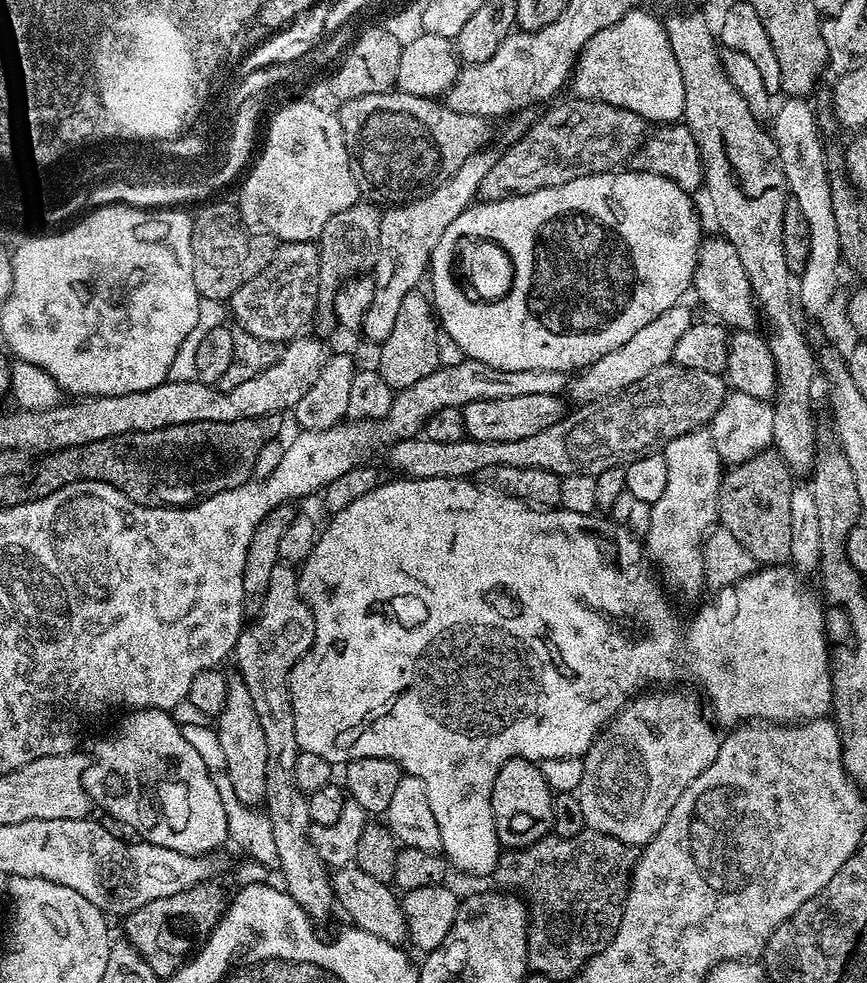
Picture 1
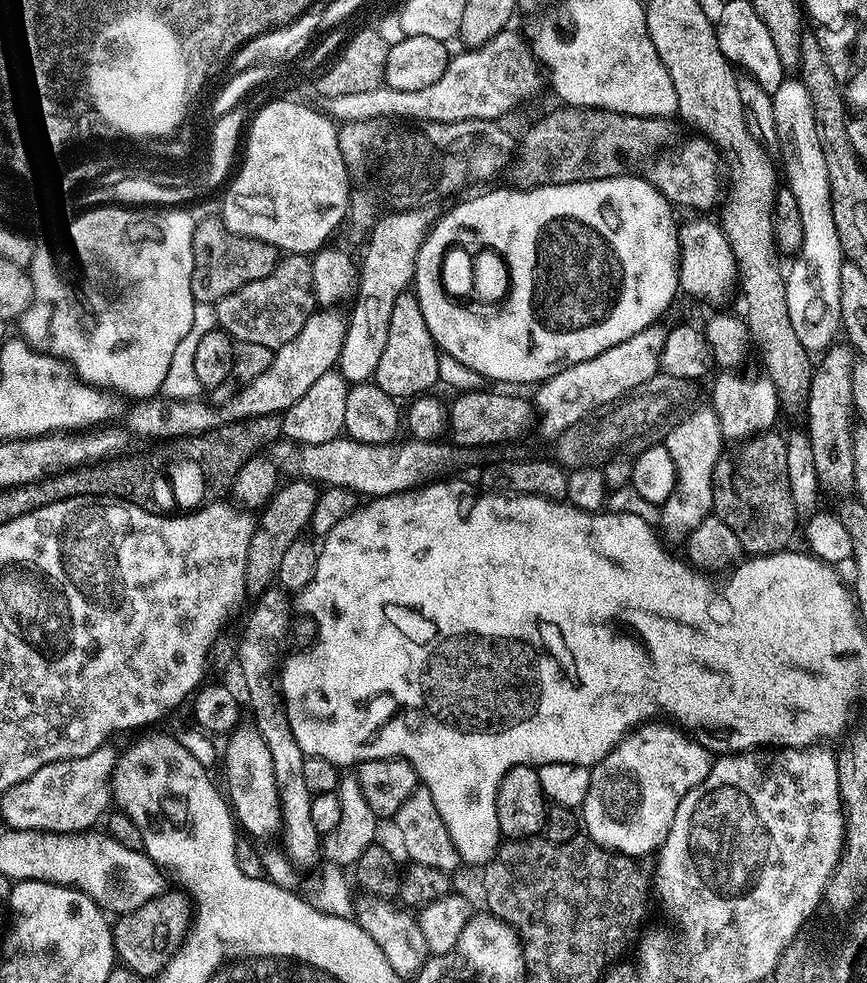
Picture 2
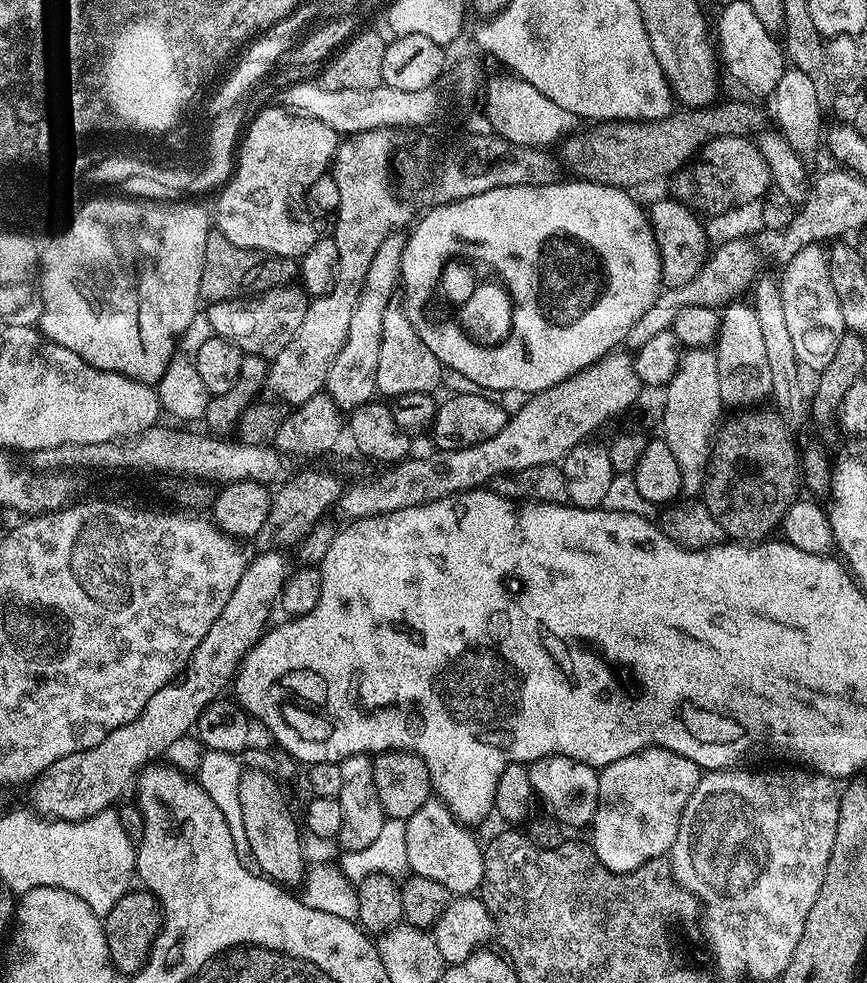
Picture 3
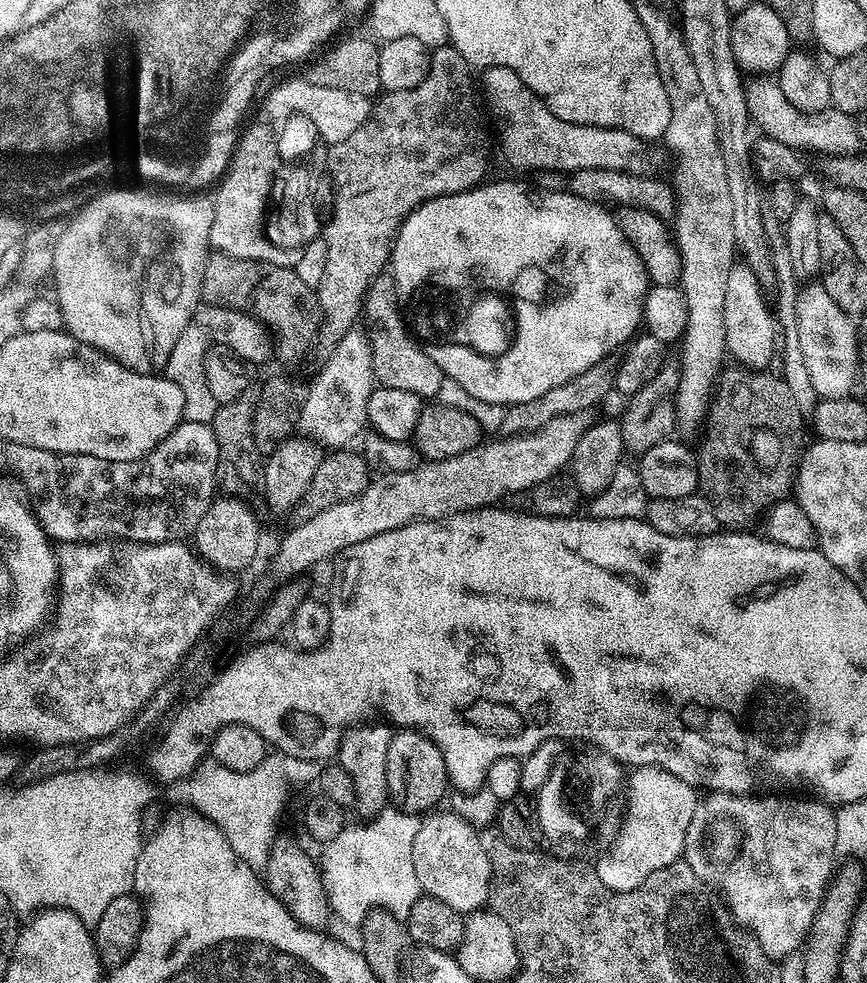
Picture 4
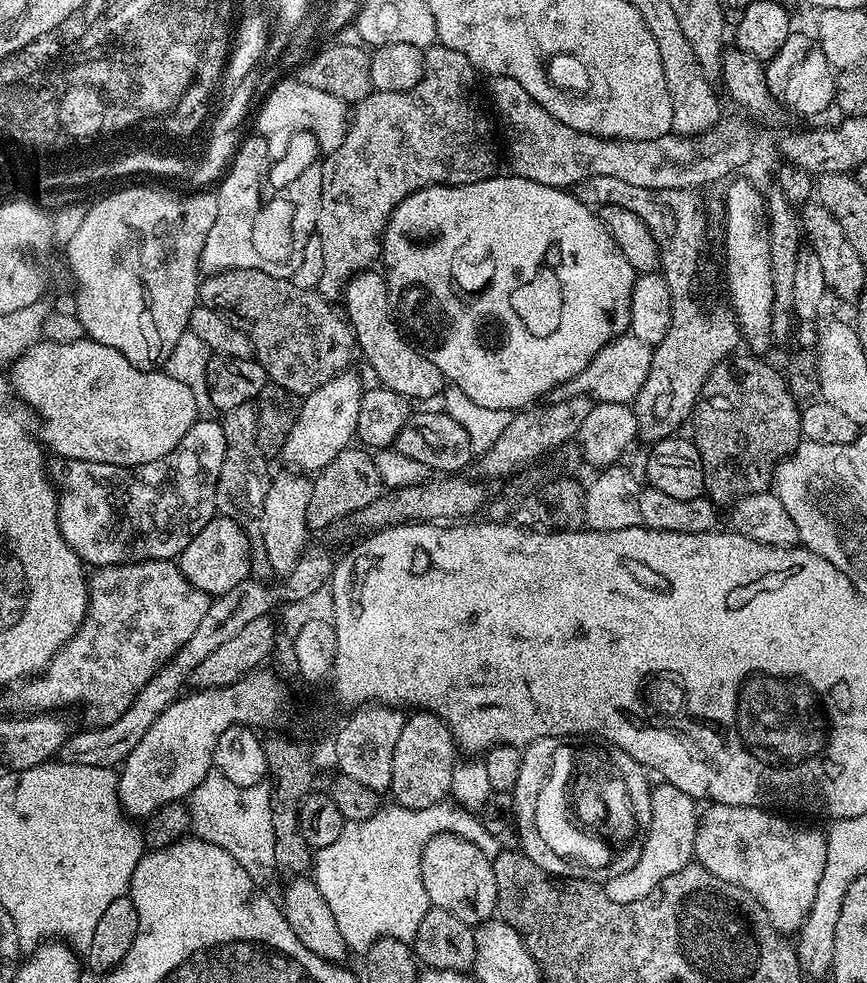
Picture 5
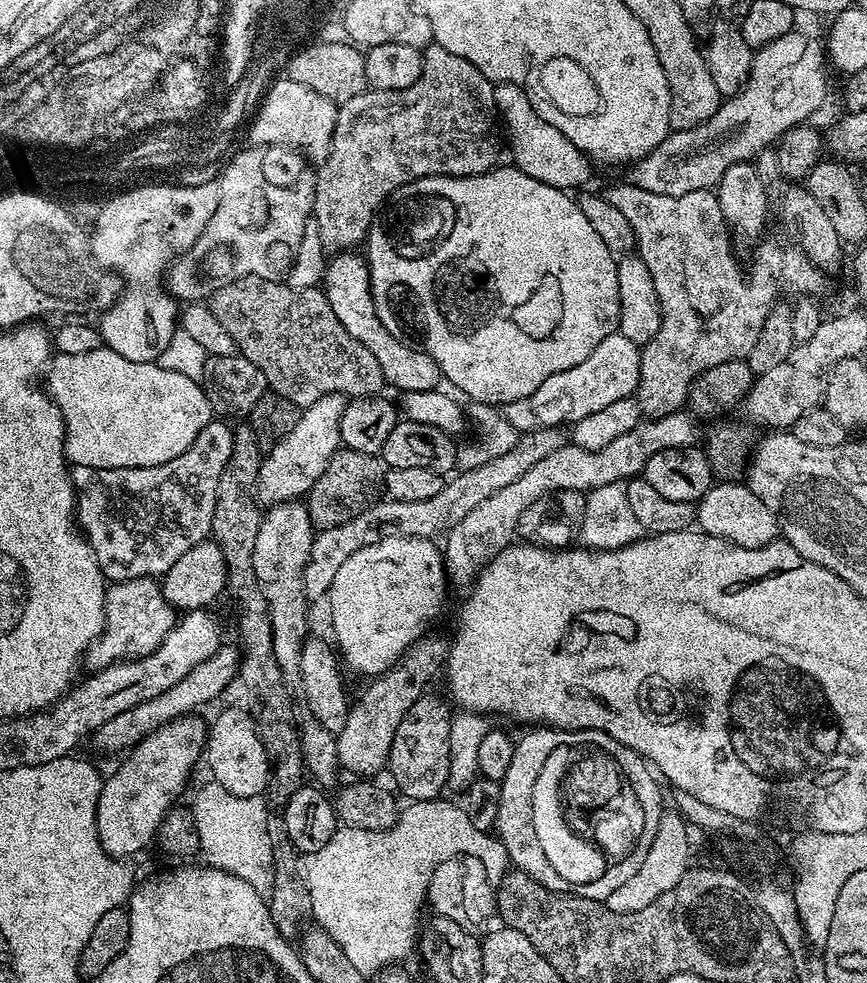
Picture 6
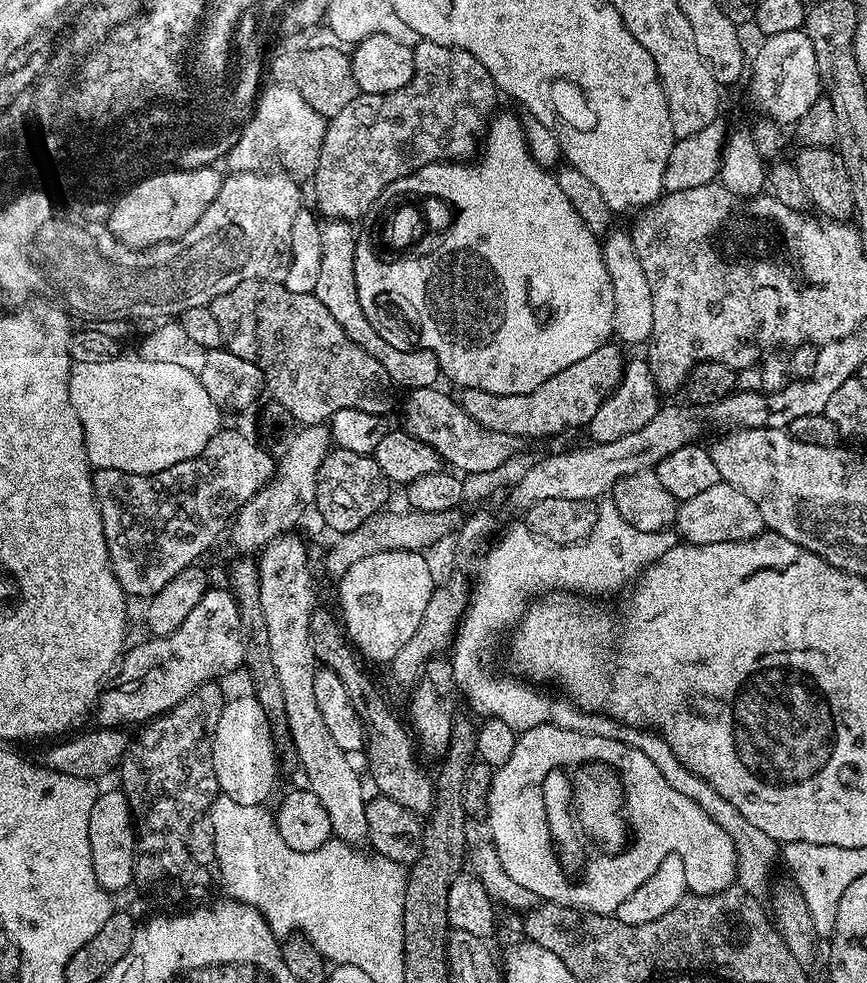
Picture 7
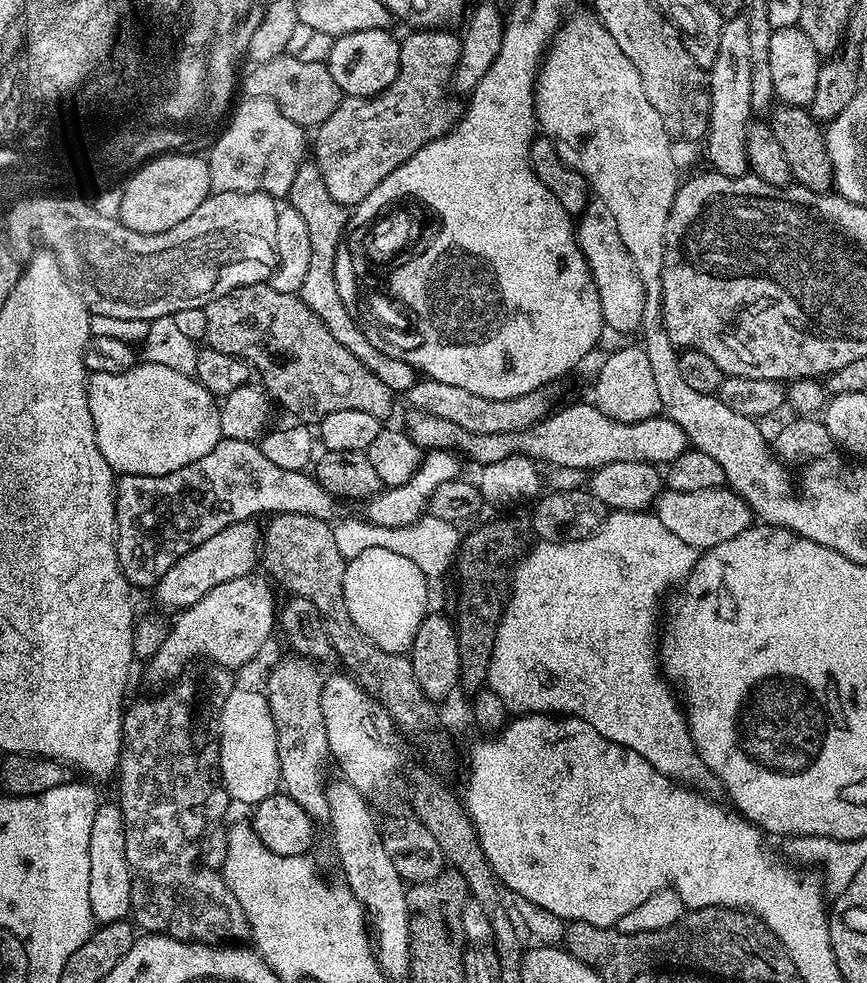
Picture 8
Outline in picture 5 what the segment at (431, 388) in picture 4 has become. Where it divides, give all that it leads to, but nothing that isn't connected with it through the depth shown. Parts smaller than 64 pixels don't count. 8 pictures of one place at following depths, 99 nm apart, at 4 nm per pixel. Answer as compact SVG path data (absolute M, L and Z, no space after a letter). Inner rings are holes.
M365 270L351 277L342 293L343 311L356 336L356 347L368 359L372 372L383 387L408 397L409 401L432 400L446 387L444 375L426 358L419 347L402 331L388 307L388 282L376 270Z

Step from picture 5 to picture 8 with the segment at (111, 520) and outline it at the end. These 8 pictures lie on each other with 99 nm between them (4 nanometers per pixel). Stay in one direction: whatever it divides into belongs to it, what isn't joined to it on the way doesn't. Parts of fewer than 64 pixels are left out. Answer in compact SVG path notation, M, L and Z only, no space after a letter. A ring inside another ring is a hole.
M222 438L206 458L198 458L198 462L190 462L190 466L182 466L182 470L174 470L165 476L126 476L121 475L116 481L116 549L118 562L124 571L129 585L133 589L155 589L156 583L194 546L206 542L206 538L214 538L218 530L227 524L237 524L243 520L256 518L259 512L279 514L293 512L306 514L319 520L331 521L336 512L336 497L320 485L315 475L307 471L279 469L270 462L260 449L259 443L251 440L230 440Z

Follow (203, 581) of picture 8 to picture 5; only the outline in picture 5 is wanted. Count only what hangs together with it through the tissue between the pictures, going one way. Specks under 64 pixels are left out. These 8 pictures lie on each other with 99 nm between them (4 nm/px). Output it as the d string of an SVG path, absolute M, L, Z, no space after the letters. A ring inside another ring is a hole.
M340 372L334 378L330 378L330 382L318 386L318 390L303 397L300 413L285 440L282 453L282 460L285 460L288 466L304 474L315 474L330 462L334 462L337 454L353 443L362 395L360 380L354 372Z

